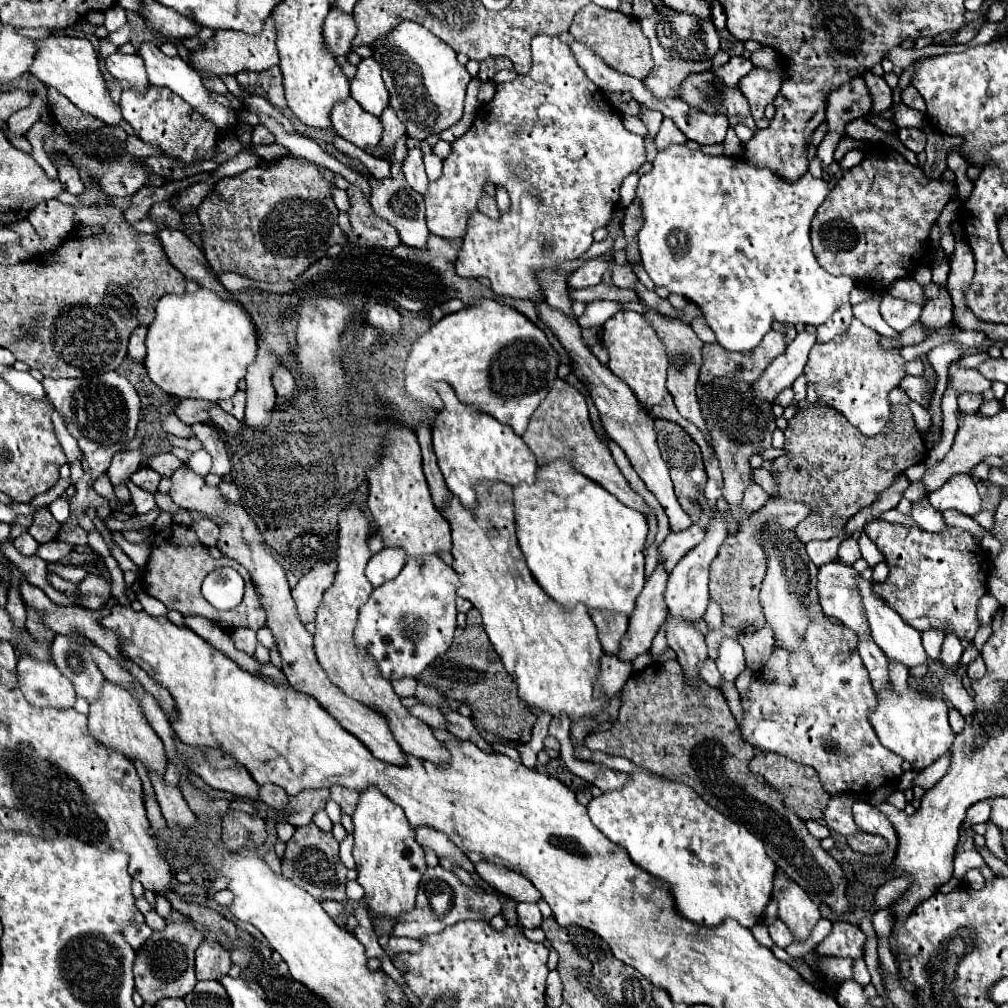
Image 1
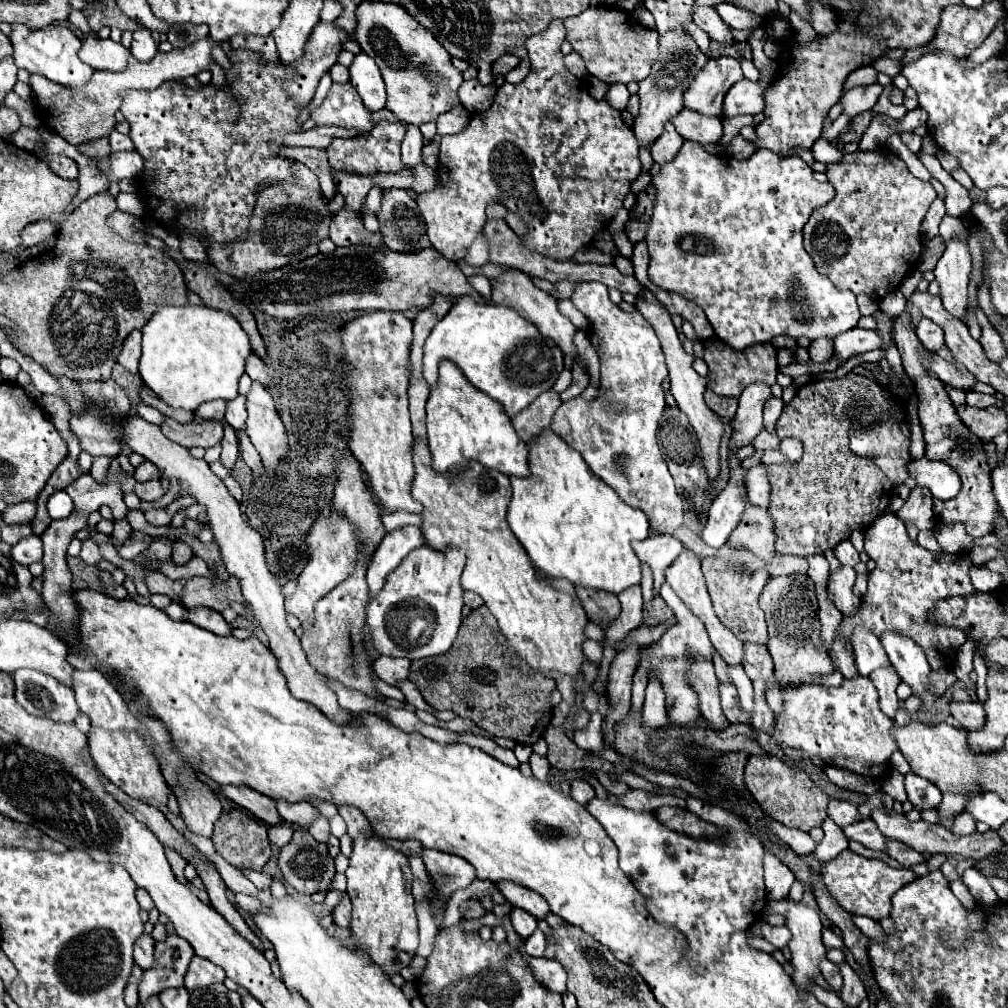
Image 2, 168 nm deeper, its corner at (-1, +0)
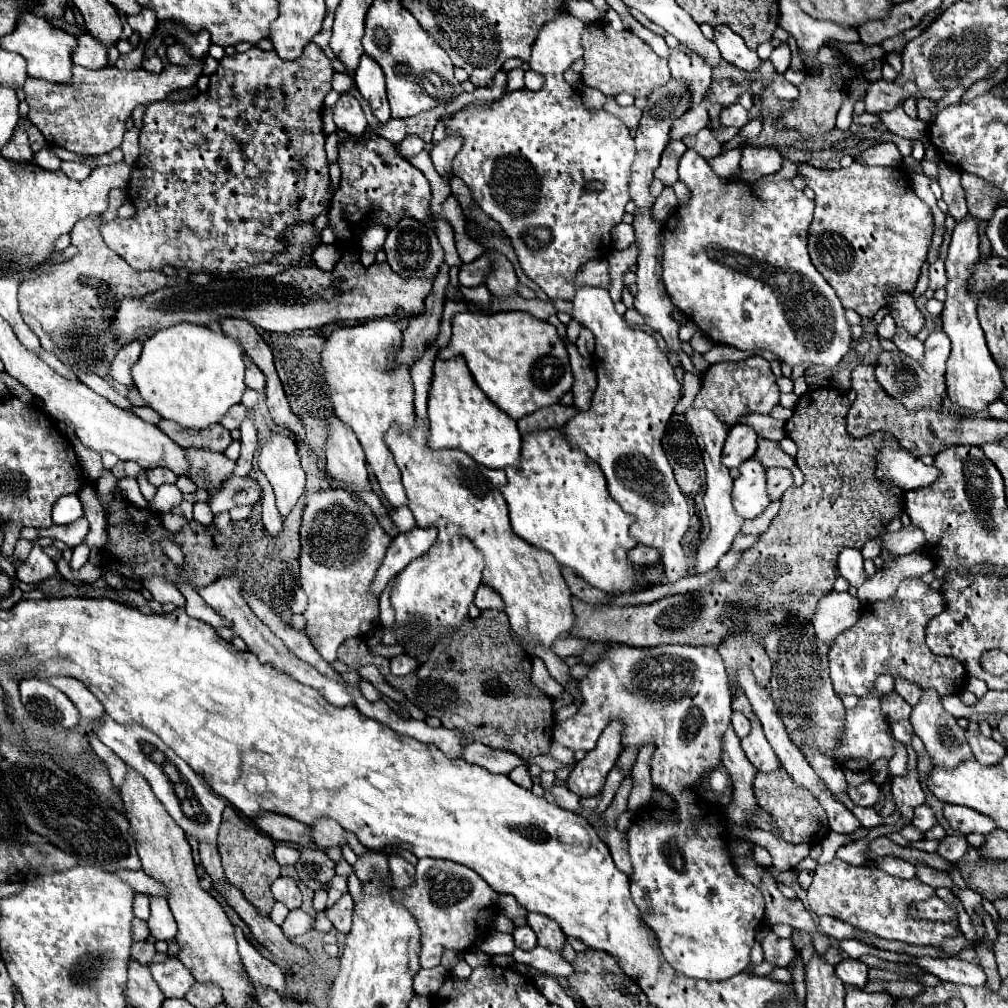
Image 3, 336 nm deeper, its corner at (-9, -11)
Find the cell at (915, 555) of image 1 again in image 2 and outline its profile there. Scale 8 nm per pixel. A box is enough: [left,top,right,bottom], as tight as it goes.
[830,512,976,680]

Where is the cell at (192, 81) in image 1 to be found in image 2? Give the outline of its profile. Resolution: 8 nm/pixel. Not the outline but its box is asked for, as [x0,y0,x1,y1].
[130,28,158,62]

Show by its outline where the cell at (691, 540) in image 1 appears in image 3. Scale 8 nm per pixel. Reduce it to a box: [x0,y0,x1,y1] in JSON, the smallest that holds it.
[628,545,662,567]

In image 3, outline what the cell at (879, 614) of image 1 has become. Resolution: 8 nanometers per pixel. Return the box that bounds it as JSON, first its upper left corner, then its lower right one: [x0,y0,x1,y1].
[910,689,972,767]

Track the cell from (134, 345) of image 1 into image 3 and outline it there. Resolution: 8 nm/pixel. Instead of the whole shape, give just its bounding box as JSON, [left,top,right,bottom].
[110,341,142,385]

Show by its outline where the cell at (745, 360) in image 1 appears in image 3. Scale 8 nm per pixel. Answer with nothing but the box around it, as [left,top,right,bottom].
[694,355,778,427]

